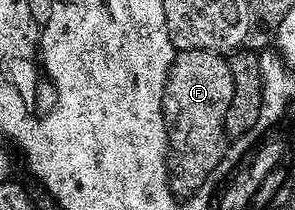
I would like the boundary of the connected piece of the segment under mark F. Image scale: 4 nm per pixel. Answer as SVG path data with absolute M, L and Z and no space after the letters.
M207 49L177 51L165 82L163 117L167 137L173 135L173 143L181 147L181 163L173 163L169 171L177 171L181 179L189 179L193 171L212 167L216 172L225 156L227 136L225 118L227 105L231 105L233 92L233 68L224 54Z

